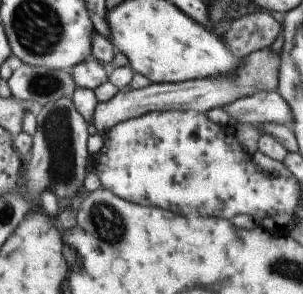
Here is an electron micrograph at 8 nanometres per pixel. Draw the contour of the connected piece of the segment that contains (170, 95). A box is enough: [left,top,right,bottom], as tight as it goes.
[91,47,279,131]

